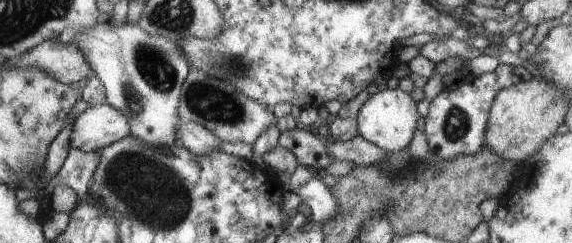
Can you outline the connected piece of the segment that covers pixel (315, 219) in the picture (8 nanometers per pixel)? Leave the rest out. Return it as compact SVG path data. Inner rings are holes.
M315 177L298 187L294 193L301 196L302 202L311 208L312 224L316 227L333 220L339 210L339 204L329 187Z

